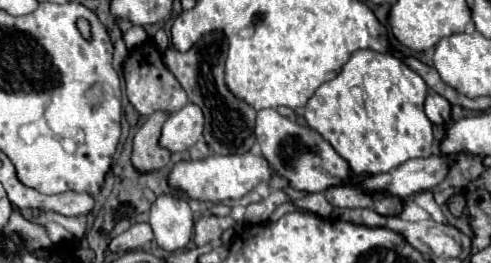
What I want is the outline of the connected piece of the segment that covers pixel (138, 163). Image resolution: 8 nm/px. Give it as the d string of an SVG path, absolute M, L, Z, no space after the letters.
M164 112L152 114L136 132L132 146L132 164L138 172L148 174L158 168L164 168L170 160L170 152L158 146L162 124L168 116Z

